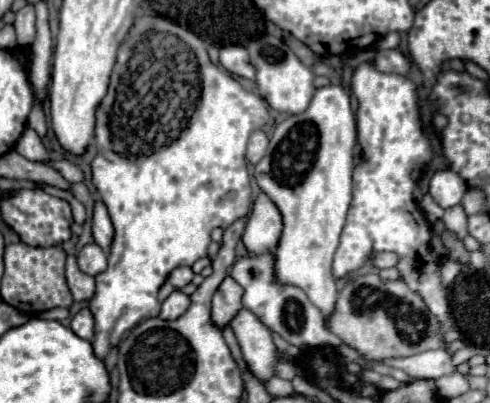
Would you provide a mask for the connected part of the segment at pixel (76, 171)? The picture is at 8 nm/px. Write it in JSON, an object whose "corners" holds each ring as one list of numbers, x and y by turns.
{"corners":[[70,160,50,161,47,165,56,169,70,183,78,183,84,180,82,171]]}

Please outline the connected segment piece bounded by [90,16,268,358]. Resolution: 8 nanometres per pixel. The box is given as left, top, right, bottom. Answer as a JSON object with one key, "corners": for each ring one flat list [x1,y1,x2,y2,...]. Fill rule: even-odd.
{"corners":[[138,16,124,38,124,42,118,48,118,60,110,78,108,94,104,96,102,104,96,112,96,146,98,156,92,162,92,182,100,194,100,200,106,204,112,224,114,224,114,240,110,244,108,254,108,268,96,276,96,292,90,298,90,310,96,318,96,336,94,336,94,352,98,358,106,358,110,352,110,346,116,346,118,340,126,330,136,326,138,322,152,318,154,314,160,314,160,302,158,302,158,290,168,278,168,274,178,266,192,266,196,260,204,258,208,254,210,246,210,232,212,228,228,228,236,220,246,218,250,212,250,176,246,168,246,142,248,136,254,130,260,130,268,122,268,104,254,92,248,92,242,88,242,84,228,72,214,66,208,58,204,40,198,38,194,32,180,28,178,24,172,24,170,20,158,18,158,16]]}

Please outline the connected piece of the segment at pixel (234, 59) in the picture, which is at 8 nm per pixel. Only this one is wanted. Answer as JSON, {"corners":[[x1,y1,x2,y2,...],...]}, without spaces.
{"corners":[[226,46,220,50,220,64,236,76,254,78,254,66,248,60,248,50,244,46]]}

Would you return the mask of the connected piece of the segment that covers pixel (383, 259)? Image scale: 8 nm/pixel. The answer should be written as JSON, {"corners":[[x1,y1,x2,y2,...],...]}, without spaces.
{"corners":[[380,252,380,254,374,254,372,262,378,268,392,268,398,264,398,256,394,252]]}

